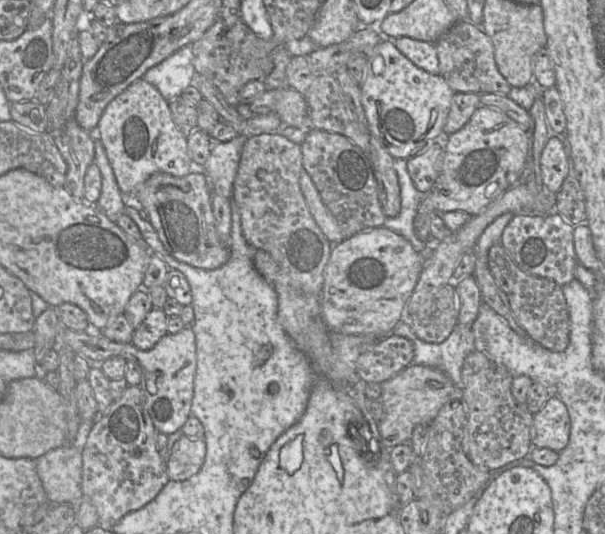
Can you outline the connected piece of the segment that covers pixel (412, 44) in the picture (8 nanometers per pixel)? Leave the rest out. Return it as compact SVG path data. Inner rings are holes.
M410 37L391 39L398 50L419 68L439 74L439 60L435 43L430 43Z

